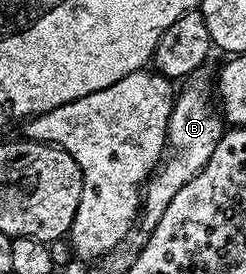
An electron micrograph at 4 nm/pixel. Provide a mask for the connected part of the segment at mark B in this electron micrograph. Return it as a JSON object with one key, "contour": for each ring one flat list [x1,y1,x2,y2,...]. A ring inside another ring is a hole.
{"contour":[[209,67,196,69,190,77,184,78,182,85,185,86,176,94,173,111,169,116,167,156,143,189,143,221,145,217,146,226,152,227,159,223,163,211,167,211,167,203,175,199,175,191,191,183,191,179,203,171,207,159,211,159,215,147,219,147,219,139,225,133,226,126,215,108,214,77,214,70,209,70]]}

